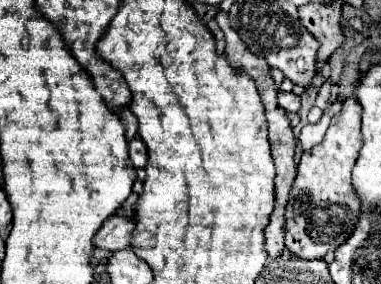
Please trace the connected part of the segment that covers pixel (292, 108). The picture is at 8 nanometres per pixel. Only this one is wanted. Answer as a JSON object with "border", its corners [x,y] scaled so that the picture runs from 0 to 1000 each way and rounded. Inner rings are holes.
{"border":[[[735,324],[730,338],[730,359],[735,373],[751,387],[751,394],[766,394],[766,401],[782,401],[787,394],[787,338],[777,331],[751,331],[751,324]]]}

